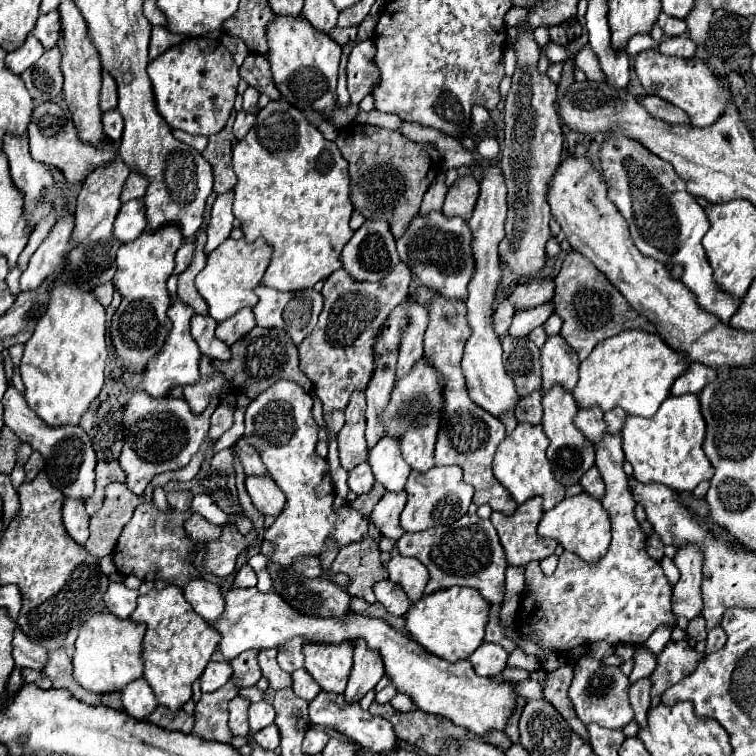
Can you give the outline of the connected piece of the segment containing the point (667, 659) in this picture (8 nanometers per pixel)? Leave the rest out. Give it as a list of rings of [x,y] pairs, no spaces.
[[[669,642],[665,650],[657,656],[657,666],[651,680],[651,708],[655,708],[661,702],[661,694],[669,688],[669,684],[677,684],[685,676],[689,676],[705,658],[705,652],[697,652],[683,642]]]

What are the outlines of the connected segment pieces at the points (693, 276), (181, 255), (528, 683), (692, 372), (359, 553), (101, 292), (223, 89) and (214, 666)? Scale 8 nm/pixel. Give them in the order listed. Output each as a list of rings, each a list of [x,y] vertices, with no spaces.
[[[609,134],[601,148],[601,174],[609,188],[609,198],[615,202],[619,212],[629,224],[631,238],[637,250],[649,258],[655,258],[663,264],[683,264],[685,274],[683,282],[695,292],[697,302],[707,312],[715,314],[725,324],[735,314],[739,300],[727,296],[713,282],[713,270],[705,258],[701,238],[709,230],[709,218],[705,210],[697,204],[685,188],[685,180],[673,170],[673,166],[659,156],[651,154],[639,142],[623,138],[623,134]]]
[[[195,240],[183,244],[183,246],[177,250],[177,258],[175,258],[175,262],[177,262],[175,274],[181,274],[183,270],[187,270],[187,266],[189,266],[191,260],[193,260],[193,254],[195,254]]]
[[[533,678],[523,680],[523,682],[515,682],[515,688],[517,688],[517,694],[523,696],[525,700],[533,700],[533,698],[541,700],[543,698],[543,686]]]
[[[691,362],[685,370],[685,374],[681,374],[673,386],[671,386],[671,394],[673,396],[681,396],[681,394],[699,394],[703,390],[703,386],[707,386],[709,382],[715,380],[717,370],[703,366],[703,364],[695,364]]]
[[[369,524],[367,534],[361,540],[343,546],[329,568],[331,578],[339,572],[347,574],[349,584],[343,586],[343,590],[349,596],[363,598],[369,604],[375,602],[373,584],[387,578],[387,570],[383,570],[383,564],[379,560],[379,538],[381,532]]]
[[[109,282],[109,284],[103,284],[103,286],[97,286],[95,290],[93,290],[93,294],[95,294],[95,298],[99,300],[99,304],[103,304],[105,308],[111,304],[111,298],[113,298],[113,284]]]
[[[187,38],[151,60],[147,74],[157,112],[173,130],[211,136],[225,128],[241,78],[233,54],[219,40]]]
[[[221,660],[221,662],[209,662],[207,668],[201,674],[201,690],[203,692],[215,692],[221,686],[225,686],[231,678],[231,666]]]

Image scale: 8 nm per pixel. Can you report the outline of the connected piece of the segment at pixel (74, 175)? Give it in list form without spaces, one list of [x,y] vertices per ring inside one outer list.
[[[55,102],[39,104],[33,110],[31,124],[29,124],[29,146],[31,146],[31,156],[35,160],[59,168],[69,184],[83,182],[95,168],[109,166],[113,162],[113,158],[117,156],[117,146],[111,140],[105,140],[99,146],[93,146],[89,142],[83,142],[79,138],[79,134],[77,134],[77,128],[75,128],[73,120]]]

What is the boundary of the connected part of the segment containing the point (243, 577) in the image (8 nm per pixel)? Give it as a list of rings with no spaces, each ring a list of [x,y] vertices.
[[[245,562],[245,564],[241,566],[241,570],[235,574],[231,588],[245,588],[245,586],[255,586],[255,584],[257,584],[257,574],[255,574],[253,568]]]

